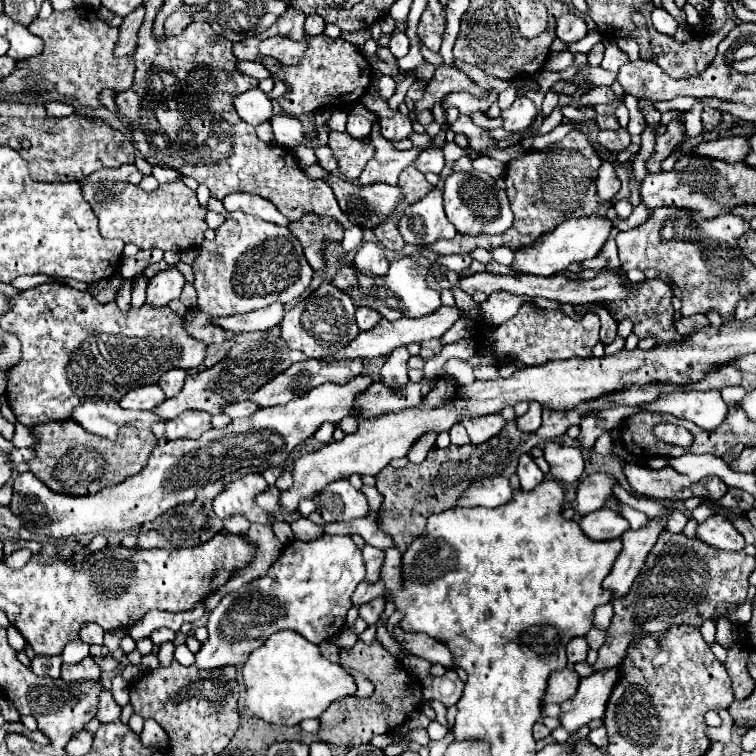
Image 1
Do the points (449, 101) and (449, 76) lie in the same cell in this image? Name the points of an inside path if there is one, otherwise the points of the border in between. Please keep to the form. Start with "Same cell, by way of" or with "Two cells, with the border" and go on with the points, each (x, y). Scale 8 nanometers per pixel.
Two cells, with the border (441, 103), (446, 95), (453, 92), (466, 92), (476, 96), (478, 99), (483, 99), (489, 96), (489, 90)

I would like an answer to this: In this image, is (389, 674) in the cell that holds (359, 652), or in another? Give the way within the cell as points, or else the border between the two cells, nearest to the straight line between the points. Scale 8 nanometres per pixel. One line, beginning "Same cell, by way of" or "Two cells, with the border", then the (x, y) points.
Same cell, by way of (371, 664)

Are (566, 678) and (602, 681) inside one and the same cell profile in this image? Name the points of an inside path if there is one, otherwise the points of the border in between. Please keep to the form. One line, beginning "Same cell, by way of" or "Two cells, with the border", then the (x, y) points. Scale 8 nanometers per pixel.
Two cells, with the border (559, 704), (563, 704), (564, 701), (571, 699), (576, 694), (581, 678)

